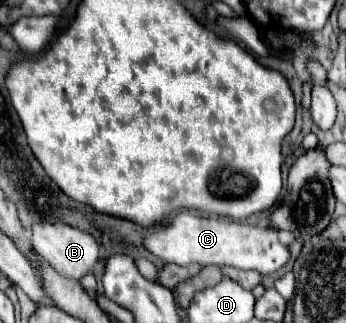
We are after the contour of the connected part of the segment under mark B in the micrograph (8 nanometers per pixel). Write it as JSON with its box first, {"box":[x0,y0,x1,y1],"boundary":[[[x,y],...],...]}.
{"box":[31,223,99,279],"boundary":[[[57,223],[57,225],[33,225],[33,237],[31,237],[31,243],[33,243],[33,249],[45,257],[49,261],[49,265],[63,277],[69,277],[69,279],[81,279],[85,277],[93,265],[97,263],[97,257],[99,257],[99,247],[95,243],[95,239],[85,233],[85,231],[79,231],[75,227],[69,227],[65,223]]]}

